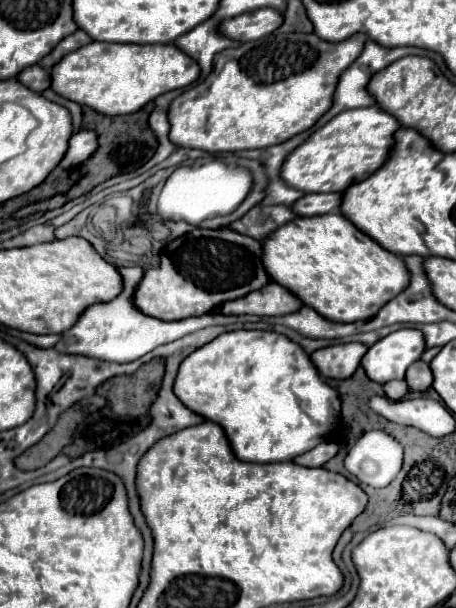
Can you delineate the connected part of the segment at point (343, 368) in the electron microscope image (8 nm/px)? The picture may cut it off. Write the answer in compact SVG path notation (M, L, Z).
M341 343L311 353L311 359L319 373L327 379L347 379L361 365L361 359L369 347L363 343Z

